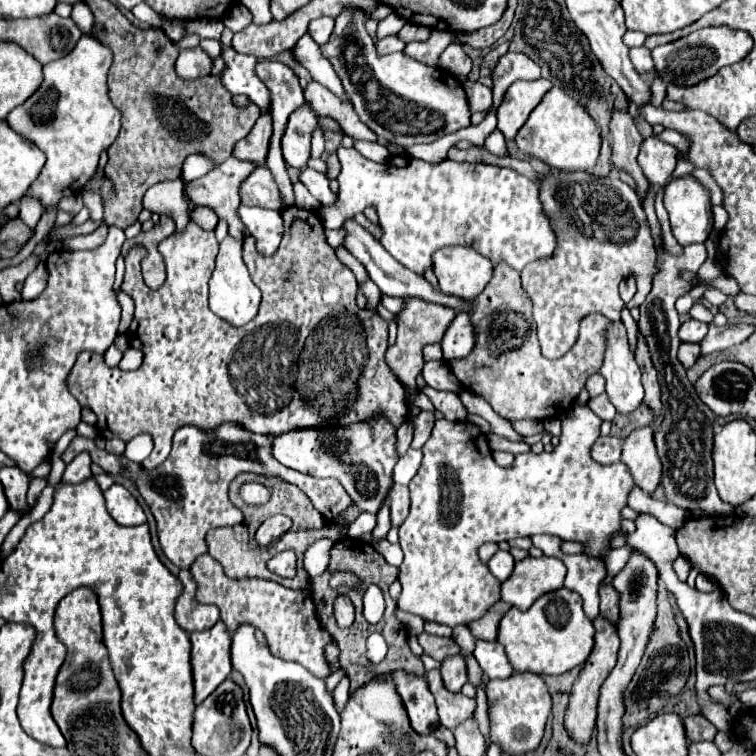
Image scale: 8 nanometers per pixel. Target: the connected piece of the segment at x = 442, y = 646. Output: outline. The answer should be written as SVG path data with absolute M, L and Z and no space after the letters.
M419 634L417 636L419 644L423 646L425 654L429 654L433 660L441 662L443 658L451 654L459 654L459 646L455 644L453 638L441 638L441 636L431 636L431 634Z

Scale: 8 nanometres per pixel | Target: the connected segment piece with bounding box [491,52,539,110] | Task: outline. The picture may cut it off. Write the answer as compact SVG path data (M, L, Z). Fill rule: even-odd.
M507 52L499 58L495 70L493 70L493 108L501 104L503 94L507 88L517 80L537 80L539 78L539 66L525 54Z

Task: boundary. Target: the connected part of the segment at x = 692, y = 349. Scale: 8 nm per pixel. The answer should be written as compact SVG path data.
M681 342L679 346L679 362L685 366L685 368L691 368L695 364L699 356L699 344L689 344L689 342Z

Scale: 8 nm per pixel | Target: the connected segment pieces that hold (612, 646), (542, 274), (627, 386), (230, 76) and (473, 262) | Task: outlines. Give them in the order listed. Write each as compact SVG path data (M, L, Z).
M597 616L593 626L595 626L595 646L593 646L587 662L583 664L583 668L581 668L575 684L573 684L573 690L569 694L569 708L565 712L565 722L563 722L565 730L567 730L567 736L573 742L581 744L581 746L589 744L589 738L591 738L591 734L595 730L599 688L605 682L605 678L609 676L609 672L615 668L615 664L617 664L617 650L619 650L619 636L617 636L617 628L615 626L611 626L601 616Z
M561 172L545 174L541 180L541 202L547 216L557 230L557 248L551 258L531 262L521 272L521 284L525 294L533 304L533 320L537 324L537 334L541 342L543 356L559 358L563 356L577 340L579 320L587 314L602 314L611 321L621 320L622 299L619 295L619 282L633 278L637 282L636 295L626 306L629 309L638 307L649 294L653 276L657 274L657 250L651 240L651 230L643 206L635 190L621 182L617 176L595 178L587 172Z
M611 322L609 332L605 332L605 338L607 338L607 348L605 348L605 360L601 364L599 374L605 378L605 390L609 394L609 400L617 408L617 412L627 414L627 412L633 412L635 408L639 408L639 404L643 400L641 368L635 360L635 352L629 346L629 338L627 338L627 330L625 330L623 322Z
M223 46L223 60L225 60L225 72L223 72L223 84L231 94L247 94L261 112L271 106L269 92L261 80L257 80L253 68L257 58L233 52L231 48Z
M441 248L433 254L433 272L441 292L461 296L461 300L473 300L489 284L493 262L473 248Z

